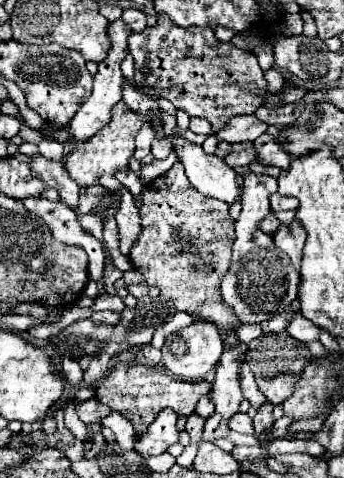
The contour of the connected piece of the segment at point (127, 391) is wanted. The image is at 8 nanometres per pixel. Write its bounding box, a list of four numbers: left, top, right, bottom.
[96,363,210,435]

